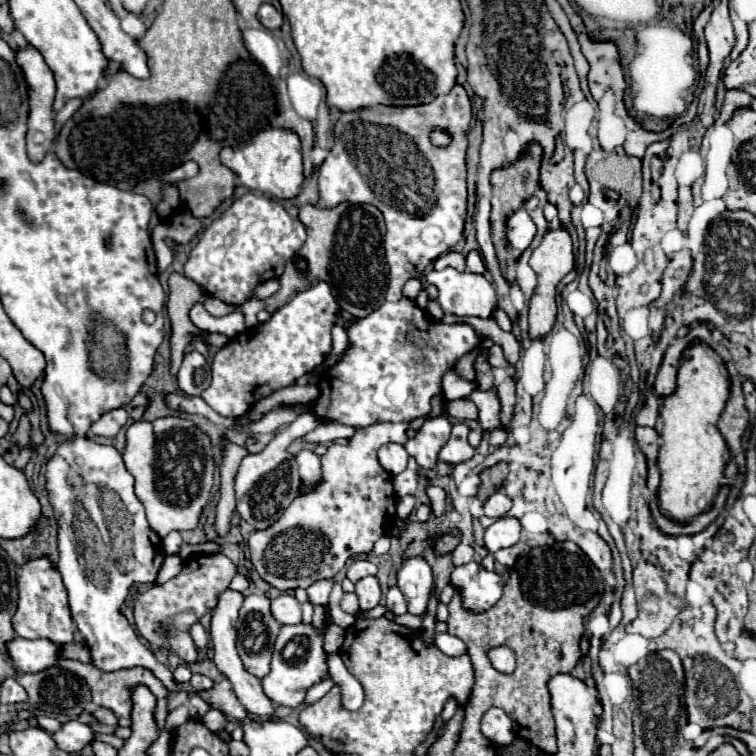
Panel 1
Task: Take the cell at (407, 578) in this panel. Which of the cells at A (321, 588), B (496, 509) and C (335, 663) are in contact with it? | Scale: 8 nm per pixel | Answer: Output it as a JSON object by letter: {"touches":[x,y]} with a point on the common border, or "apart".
{"A":"apart","B":"apart","C":"apart"}

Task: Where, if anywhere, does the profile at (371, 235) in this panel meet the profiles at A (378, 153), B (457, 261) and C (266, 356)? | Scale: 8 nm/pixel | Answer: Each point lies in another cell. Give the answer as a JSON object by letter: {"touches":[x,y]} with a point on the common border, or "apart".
{"A":{"touches":[384,235]},"B":"apart","C":{"touches":[307,289]}}

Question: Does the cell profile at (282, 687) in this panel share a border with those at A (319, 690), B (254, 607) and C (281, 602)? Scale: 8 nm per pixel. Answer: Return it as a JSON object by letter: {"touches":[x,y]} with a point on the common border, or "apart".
{"A":{"touches":[311,686]},"B":{"touches":[271,654]},"C":{"touches":[291,624]}}

